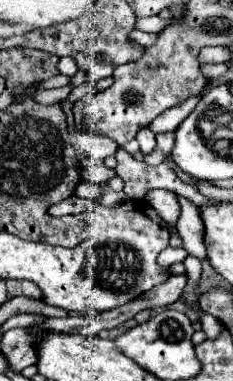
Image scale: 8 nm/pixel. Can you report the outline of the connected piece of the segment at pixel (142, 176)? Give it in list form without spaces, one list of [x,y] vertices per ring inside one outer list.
[[[119,149],[117,151],[117,175],[125,181],[125,195],[129,199],[143,199],[147,195],[147,191],[151,189],[167,189],[177,193],[179,197],[187,197],[189,201],[193,201],[197,207],[209,205],[209,203],[217,203],[215,199],[207,199],[205,195],[201,195],[197,191],[195,185],[187,185],[183,183],[167,163],[161,163],[157,167],[149,167],[145,163],[135,161],[127,151]]]

